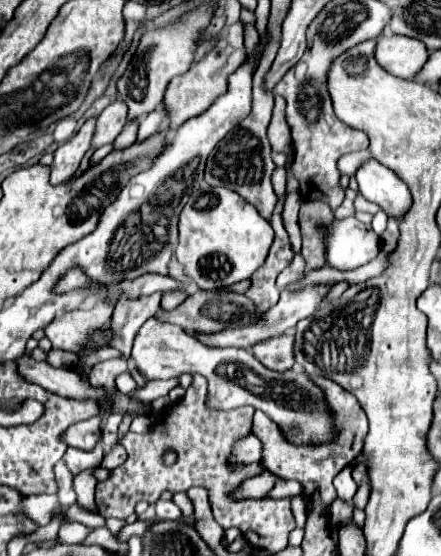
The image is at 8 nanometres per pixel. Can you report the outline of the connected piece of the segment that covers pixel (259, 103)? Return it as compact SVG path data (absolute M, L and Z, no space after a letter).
M272 30L270 44L266 46L266 50L262 54L262 60L260 60L260 66L258 66L258 70L254 74L254 94L252 94L252 110L250 110L250 114L234 130L230 130L226 134L226 138L216 146L216 152L210 154L208 164L206 164L206 182L210 186L224 186L224 188L230 188L230 190L238 192L268 222L272 220L272 212L274 212L274 206L278 202L278 198L276 198L276 194L272 190L272 182L270 182L272 170L276 168L276 164L272 162L272 148L270 148L268 134L266 134L270 118L272 118L274 96L268 94L262 88L262 82L264 82L264 76L270 70L274 58L276 58L278 36L280 36L280 30Z

